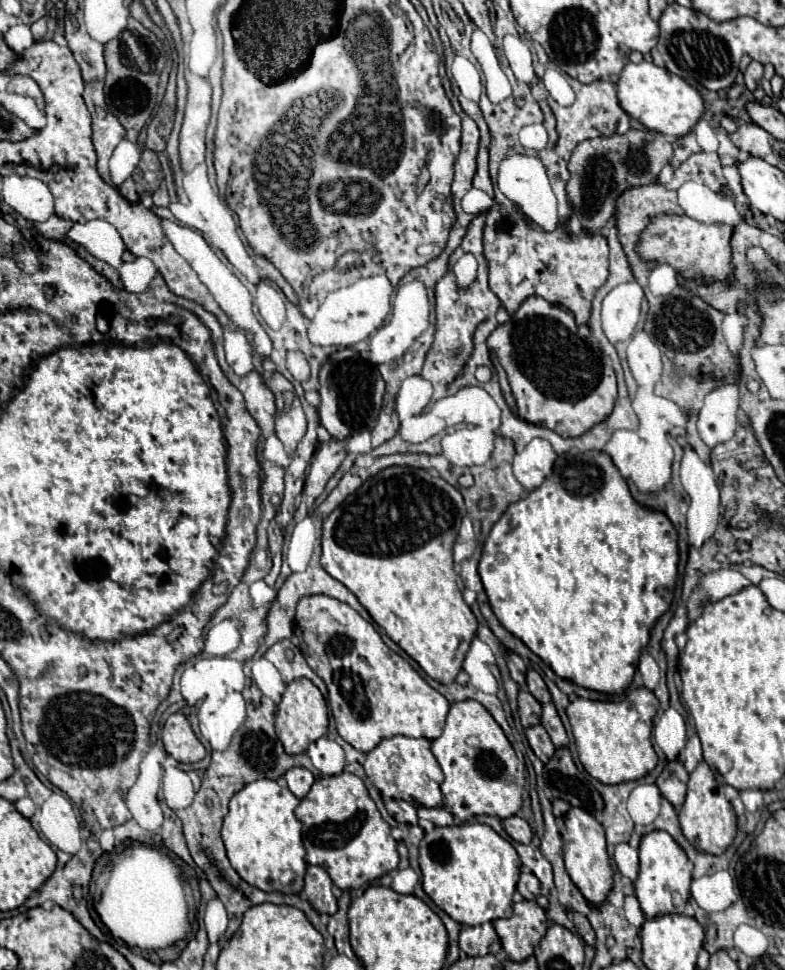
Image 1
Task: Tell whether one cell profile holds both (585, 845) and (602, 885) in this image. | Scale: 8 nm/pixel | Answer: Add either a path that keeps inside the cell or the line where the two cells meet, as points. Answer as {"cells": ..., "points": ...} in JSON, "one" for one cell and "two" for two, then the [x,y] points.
{"cells":"one","points":[[588,872]]}

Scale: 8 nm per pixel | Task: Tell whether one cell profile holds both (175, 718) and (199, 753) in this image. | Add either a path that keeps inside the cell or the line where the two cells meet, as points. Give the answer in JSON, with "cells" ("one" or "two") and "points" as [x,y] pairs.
{"cells":"one","points":[[187,736]]}

